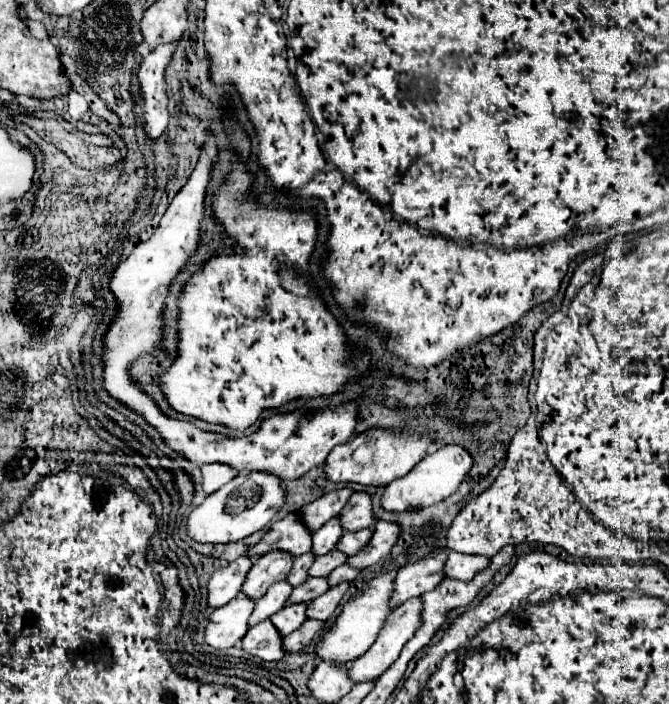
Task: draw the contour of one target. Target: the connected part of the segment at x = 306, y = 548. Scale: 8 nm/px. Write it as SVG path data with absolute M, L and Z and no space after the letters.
M288 514L282 520L274 522L270 530L262 536L262 540L256 546L252 546L244 556L254 558L274 550L282 550L292 556L302 556L310 552L310 546L312 546L312 534L308 532L308 528L300 522L298 514Z

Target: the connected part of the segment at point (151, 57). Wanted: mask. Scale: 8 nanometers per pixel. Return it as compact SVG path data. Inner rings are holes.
M178 42L162 44L152 54L148 54L140 68L138 68L138 84L142 94L142 130L148 140L156 142L166 126L168 126L168 100L166 100L166 82L164 82L164 70L172 58L172 52L176 50Z

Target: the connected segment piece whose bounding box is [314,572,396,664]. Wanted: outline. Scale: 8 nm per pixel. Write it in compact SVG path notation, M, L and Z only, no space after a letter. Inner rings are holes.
M386 572L386 574L378 574L376 578L372 578L370 582L366 582L366 586L362 588L362 592L354 598L350 598L342 612L338 614L338 618L334 620L334 624L330 626L330 630L324 632L324 636L320 638L320 642L316 644L316 656L324 662L338 662L338 664L348 664L356 658L360 658L370 644L376 640L386 616L390 614L390 606L388 606L388 596L394 590L394 576L396 572Z

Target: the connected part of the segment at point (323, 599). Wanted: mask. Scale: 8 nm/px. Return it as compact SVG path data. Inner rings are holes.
M342 582L342 584L334 586L334 588L330 588L326 594L322 594L318 600L310 602L308 608L306 608L306 618L328 620L328 618L334 614L334 610L336 610L338 602L342 600L342 596L346 594L348 586L350 586L348 582Z

